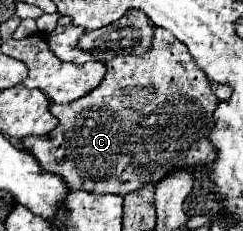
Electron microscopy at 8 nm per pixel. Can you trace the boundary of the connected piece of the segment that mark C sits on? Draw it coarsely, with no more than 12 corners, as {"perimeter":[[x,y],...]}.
{"perimeter":[[155,27],[23,149],[71,191],[207,167],[219,99]]}

